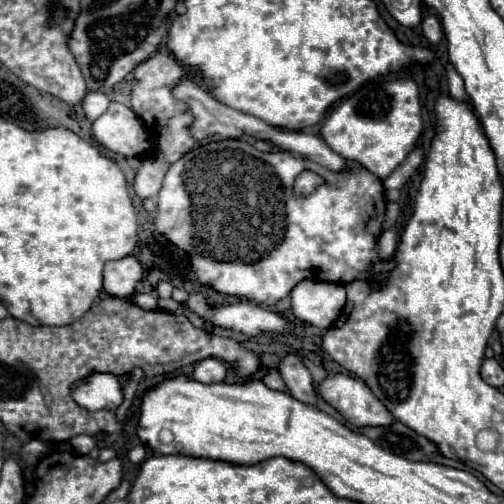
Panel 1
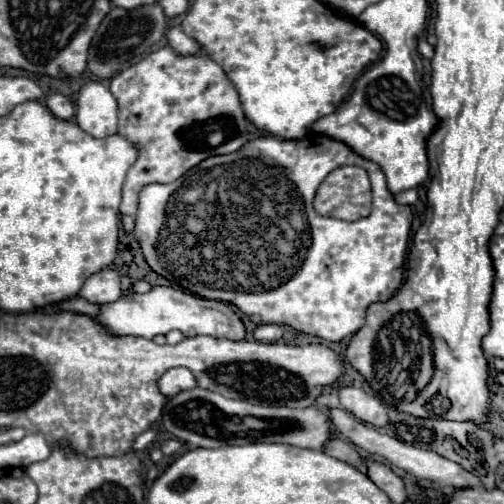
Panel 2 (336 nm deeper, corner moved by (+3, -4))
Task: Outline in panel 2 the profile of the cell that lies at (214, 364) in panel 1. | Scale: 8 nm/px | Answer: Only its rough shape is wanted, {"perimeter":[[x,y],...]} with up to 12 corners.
{"perimeter":[[174,367],[160,377],[160,391],[174,397],[194,389],[196,377],[186,367]]}

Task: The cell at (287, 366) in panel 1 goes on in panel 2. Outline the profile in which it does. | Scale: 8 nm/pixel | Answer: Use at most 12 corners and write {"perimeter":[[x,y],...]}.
{"perimeter":[[344,409],[334,431],[366,453],[440,487],[480,487],[480,479],[432,451],[410,447]]}

